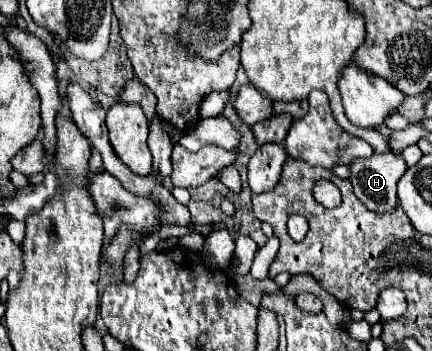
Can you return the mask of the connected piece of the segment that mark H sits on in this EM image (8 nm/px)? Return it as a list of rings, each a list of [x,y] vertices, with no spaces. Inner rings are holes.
[[[373,153],[367,159],[355,159],[349,165],[353,193],[369,211],[387,213],[397,205],[397,181],[407,171],[401,155]]]

